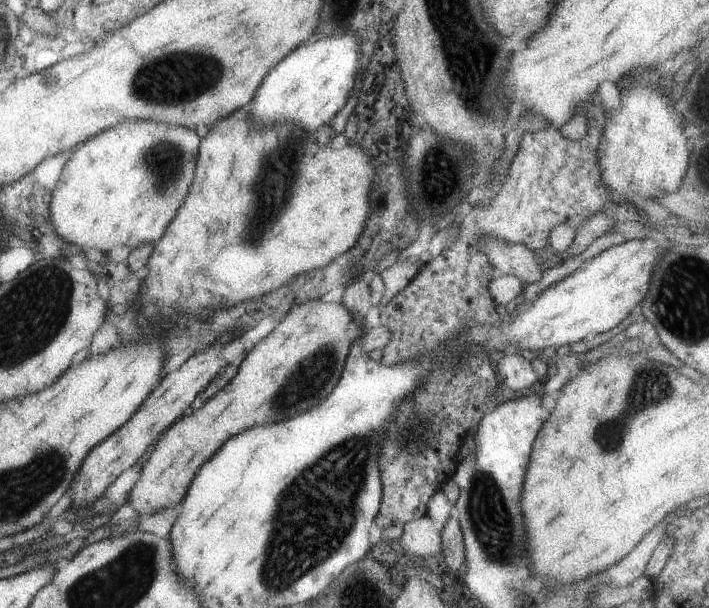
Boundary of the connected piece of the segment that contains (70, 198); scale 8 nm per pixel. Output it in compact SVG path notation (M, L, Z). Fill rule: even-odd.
M122 120L76 146L71 157L64 162L54 188L45 198L49 204L47 217L55 236L85 253L98 255L107 254L111 248L123 244L131 249L155 244L188 193L199 143L200 138L195 131L185 127L153 121Z

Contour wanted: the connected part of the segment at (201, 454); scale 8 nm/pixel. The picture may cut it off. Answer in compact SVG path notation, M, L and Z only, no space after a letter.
M313 299L291 307L269 334L243 357L235 376L217 394L202 403L199 408L179 417L177 422L171 424L171 428L151 445L150 453L142 463L140 475L128 490L128 506L139 518L143 515L154 515L159 511L168 511L181 502L199 466L215 454L227 439L252 426L282 421L317 406L333 390L340 377L348 348L352 340L361 333L365 334L365 327L354 320L342 303Z

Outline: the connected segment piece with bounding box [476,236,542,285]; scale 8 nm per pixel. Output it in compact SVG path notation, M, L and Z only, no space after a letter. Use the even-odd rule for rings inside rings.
M483 236L476 241L490 265L498 274L513 275L523 284L537 282L541 278L541 268L534 261L533 251L525 244L507 244L503 241Z

